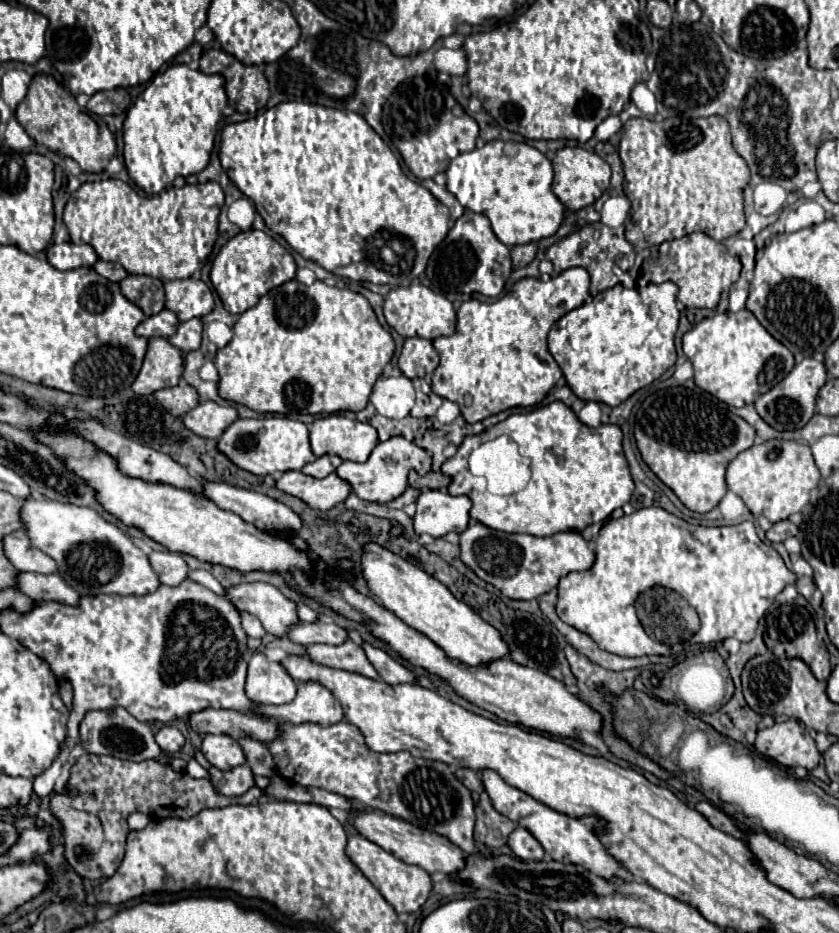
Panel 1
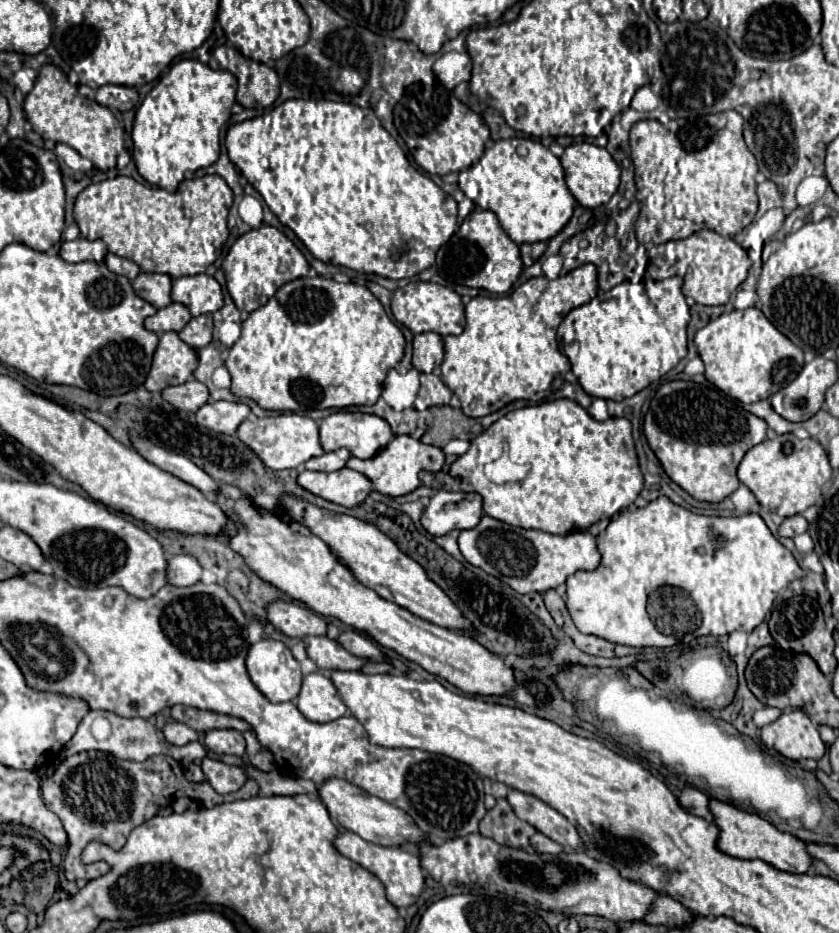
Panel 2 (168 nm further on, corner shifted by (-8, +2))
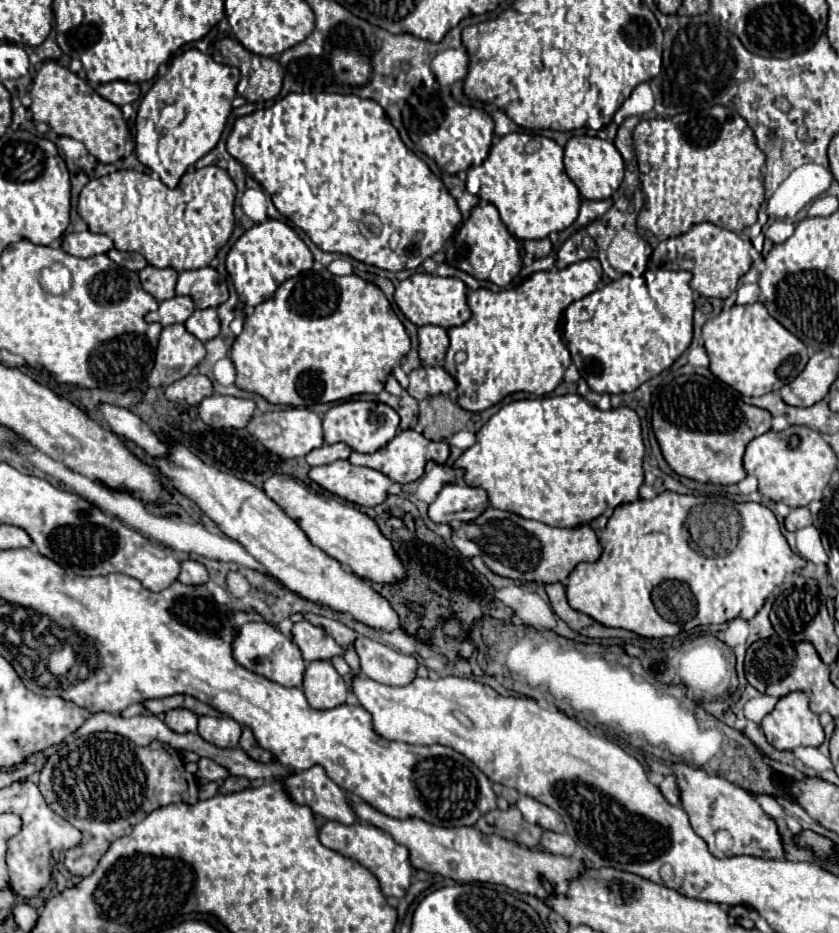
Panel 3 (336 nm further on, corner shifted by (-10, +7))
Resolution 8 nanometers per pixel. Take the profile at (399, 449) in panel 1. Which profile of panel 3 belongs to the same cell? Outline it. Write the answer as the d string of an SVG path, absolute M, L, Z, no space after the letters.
M408 429L408 431L400 431L388 445L384 445L376 453L362 455L362 453L354 451L348 461L352 465L362 465L362 467L376 469L376 471L388 475L392 481L404 485L404 483L410 483L410 481L418 481L424 475L424 467L426 467L428 461L434 461L434 463L442 465L442 463L446 463L448 457L450 457L450 445L446 441L430 441L422 433L416 433L416 431Z

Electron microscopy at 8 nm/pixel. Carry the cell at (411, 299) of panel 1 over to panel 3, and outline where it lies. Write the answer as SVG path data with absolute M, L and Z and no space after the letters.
M414 273L406 281L396 287L394 301L400 311L416 325L440 325L440 327L456 327L470 319L470 307L466 303L466 285L456 277L440 277L432 273Z

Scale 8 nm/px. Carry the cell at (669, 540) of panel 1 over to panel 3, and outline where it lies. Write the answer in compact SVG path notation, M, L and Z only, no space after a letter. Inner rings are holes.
M662 491L650 501L638 499L634 503L618 505L604 529L606 539L604 539L604 531L600 531L600 543L604 549L600 559L594 563L580 563L574 569L574 573L570 573L568 577L566 589L568 589L570 607L590 615L592 619L596 619L606 627L628 629L642 637L676 636L682 629L694 629L698 625L726 623L734 617L752 619L758 613L758 609L764 605L772 589L778 587L788 573L794 573L806 565L806 561L790 549L786 537L780 533L780 525L774 513L768 507L760 503L732 503L726 499L718 499L718 501L706 497L696 497L696 499L698 503L694 505L694 495ZM690 547L702 551L704 547L710 547L710 553L706 553L710 557L698 555Z

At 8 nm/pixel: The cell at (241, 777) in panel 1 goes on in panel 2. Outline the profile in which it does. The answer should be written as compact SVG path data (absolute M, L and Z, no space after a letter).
M204 758L202 760L202 770L204 770L204 776L206 780L210 782L210 786L218 792L218 794L230 794L230 792L236 792L240 790L248 776L244 772L244 768L240 766L230 766L230 764L224 764L220 760L212 760L212 758Z

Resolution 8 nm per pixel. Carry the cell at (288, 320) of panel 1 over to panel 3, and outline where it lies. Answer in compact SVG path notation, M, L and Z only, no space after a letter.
M320 269L320 271L304 271L292 279L288 279L286 283L282 283L278 287L278 291L274 293L274 297L270 297L268 301L260 303L254 313L250 317L244 319L244 331L236 337L234 345L232 345L232 353L230 359L236 365L236 387L244 389L244 391L252 391L262 395L266 401L276 403L276 405L292 405L292 407L312 407L316 403L330 403L330 401L342 401L342 399L350 399L352 395L362 395L362 393L380 393L384 389L386 377L390 375L390 371L400 365L402 357L406 357L410 351L410 337L406 335L406 329L402 325L402 321L396 317L396 313L392 311L386 295L374 285L368 283L364 279L360 279L358 275L346 275L346 277L336 277L332 275L328 269Z

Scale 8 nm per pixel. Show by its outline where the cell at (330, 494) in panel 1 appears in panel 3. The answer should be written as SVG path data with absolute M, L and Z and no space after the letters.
M334 461L330 465L312 467L310 479L326 491L362 505L376 507L388 497L388 489L394 485L390 477L370 467L354 467L350 461Z

